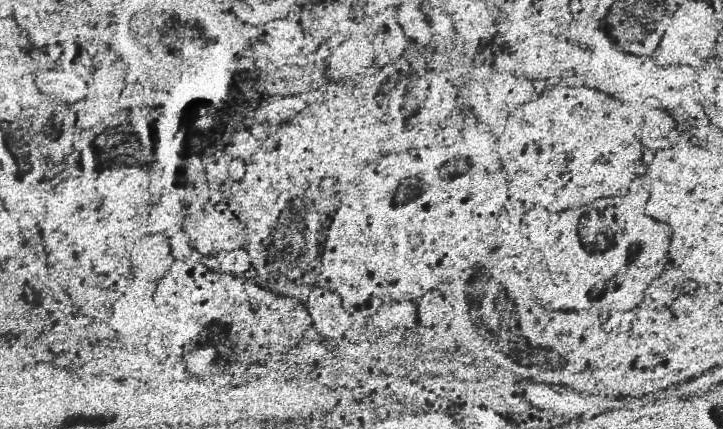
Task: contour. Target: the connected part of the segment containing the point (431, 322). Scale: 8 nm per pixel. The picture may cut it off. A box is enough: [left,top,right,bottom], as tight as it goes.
[417,290,443,326]

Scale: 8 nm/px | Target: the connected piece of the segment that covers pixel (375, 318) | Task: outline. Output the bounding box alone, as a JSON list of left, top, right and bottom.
[371,300,415,330]

